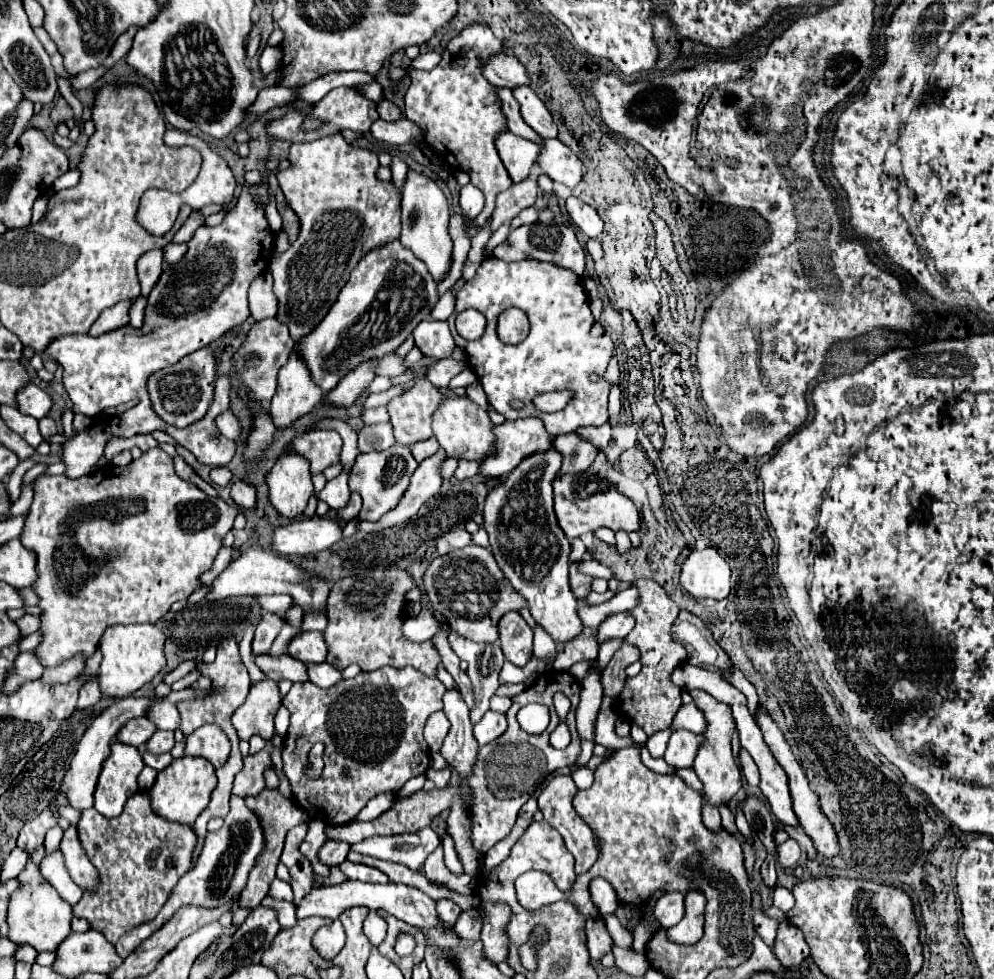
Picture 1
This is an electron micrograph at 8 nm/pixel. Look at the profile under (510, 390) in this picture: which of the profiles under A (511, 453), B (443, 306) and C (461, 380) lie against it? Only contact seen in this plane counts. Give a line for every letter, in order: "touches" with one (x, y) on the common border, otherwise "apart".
A: touches (539, 418)
B: touches (455, 300)
C: touches (473, 371)

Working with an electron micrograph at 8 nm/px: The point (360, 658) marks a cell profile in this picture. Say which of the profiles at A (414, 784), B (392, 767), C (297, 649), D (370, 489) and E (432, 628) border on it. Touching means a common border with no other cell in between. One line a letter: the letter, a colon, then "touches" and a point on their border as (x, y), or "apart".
A: apart
B: touches (401, 667)
C: touches (327, 646)
D: apart
E: touches (407, 637)

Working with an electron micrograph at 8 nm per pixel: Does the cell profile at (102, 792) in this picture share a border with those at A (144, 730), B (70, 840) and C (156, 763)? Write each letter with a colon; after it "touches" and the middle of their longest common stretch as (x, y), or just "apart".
A: touches (128, 744)
B: apart
C: touches (142, 757)

